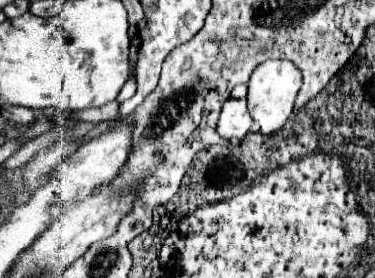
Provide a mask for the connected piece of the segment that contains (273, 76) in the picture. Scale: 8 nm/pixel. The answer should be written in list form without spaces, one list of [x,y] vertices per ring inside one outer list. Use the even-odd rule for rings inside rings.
[[[269,60],[269,62],[263,62],[251,74],[249,94],[247,94],[249,114],[261,126],[263,134],[277,132],[289,120],[289,116],[293,114],[293,108],[295,108],[295,98],[297,98],[297,94],[301,90],[301,78],[303,76],[301,76],[299,68],[293,62],[289,62],[289,60]]]

